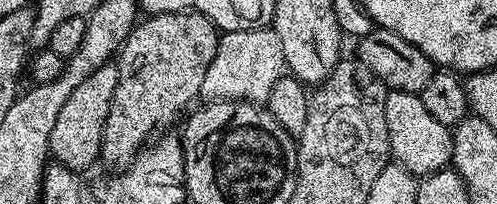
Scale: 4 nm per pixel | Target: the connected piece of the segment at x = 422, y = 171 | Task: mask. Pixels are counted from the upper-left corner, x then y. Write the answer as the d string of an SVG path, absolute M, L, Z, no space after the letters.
M402 89L386 92L385 118L392 160L415 178L430 177L453 160L453 134L450 126L439 123L423 103L421 96Z

